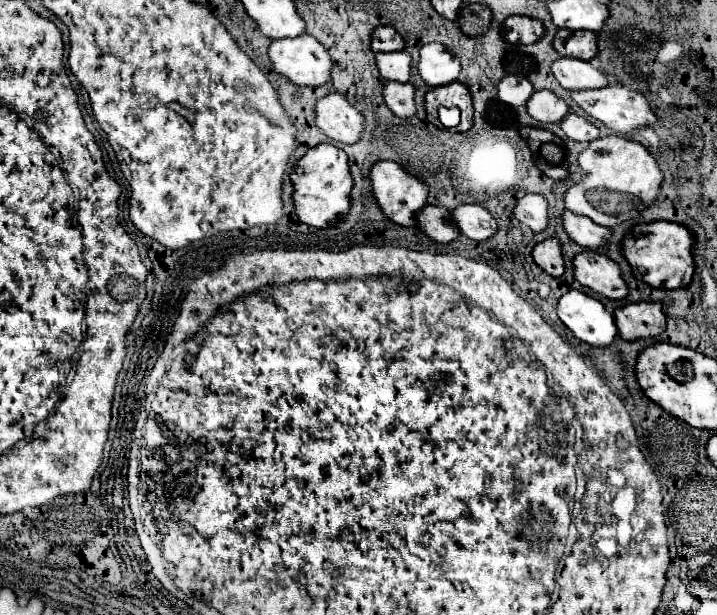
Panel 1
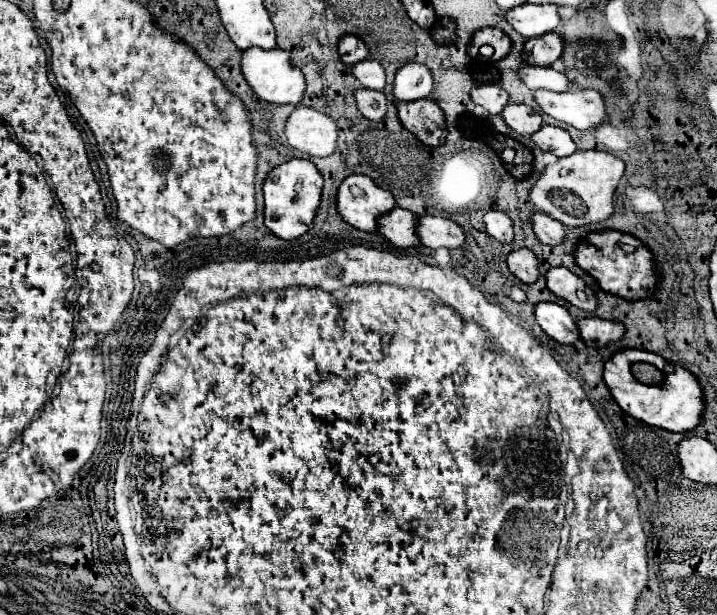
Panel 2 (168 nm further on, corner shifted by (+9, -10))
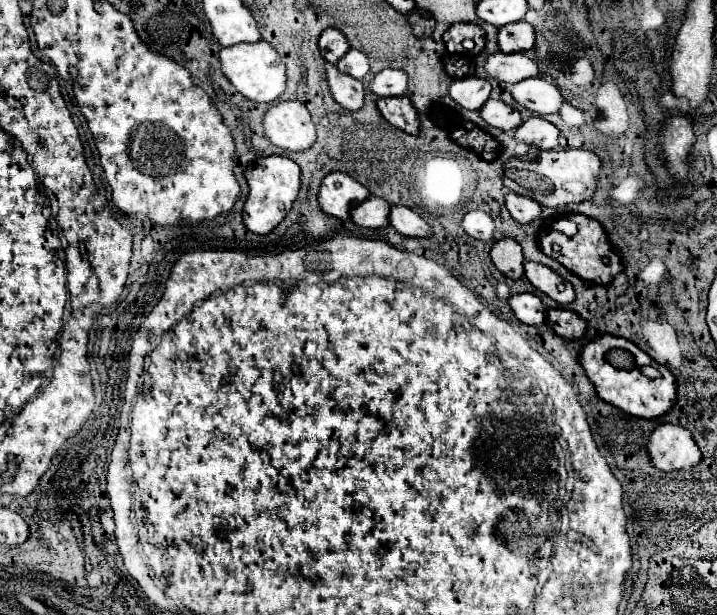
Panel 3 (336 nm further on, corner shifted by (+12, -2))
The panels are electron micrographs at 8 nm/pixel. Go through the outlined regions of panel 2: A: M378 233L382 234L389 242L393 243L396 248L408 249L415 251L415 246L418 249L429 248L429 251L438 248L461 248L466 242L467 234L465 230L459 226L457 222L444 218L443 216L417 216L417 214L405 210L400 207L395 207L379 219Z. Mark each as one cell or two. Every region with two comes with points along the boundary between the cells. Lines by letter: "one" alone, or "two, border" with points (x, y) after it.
A: two, border (420, 216), (415, 227), (422, 247)

